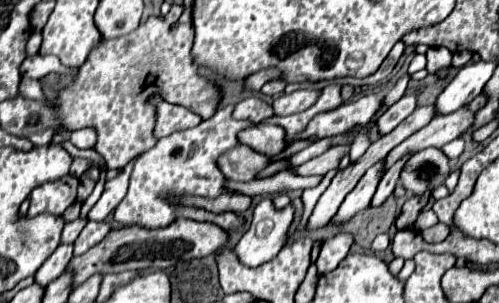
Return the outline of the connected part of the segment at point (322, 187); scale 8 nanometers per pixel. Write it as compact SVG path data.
M336 169L331 170L323 177L323 180L319 183L318 186L316 186L313 189L308 189L307 191L303 191L302 200L304 203L304 211L298 226L298 230L302 230L306 226L309 216L311 215L315 204L317 203L315 202L315 200L317 200L317 198L319 198L322 195L322 193L326 190L336 173Z

